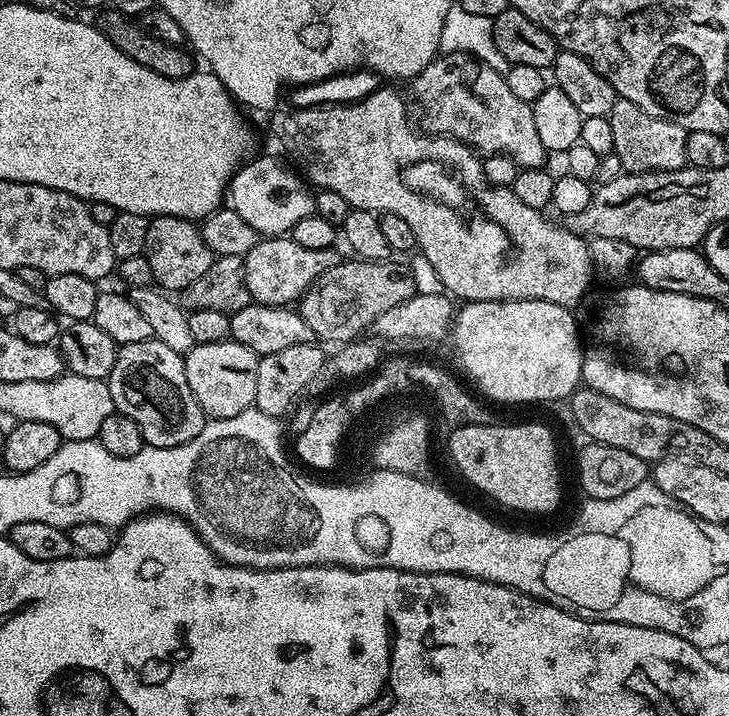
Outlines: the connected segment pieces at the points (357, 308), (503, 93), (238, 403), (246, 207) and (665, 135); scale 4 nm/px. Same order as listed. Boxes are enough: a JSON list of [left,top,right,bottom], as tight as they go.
[[298,259,417,341],[411,52,546,169],[184,338,260,420],[226,156,316,237],[607,98,689,172]]

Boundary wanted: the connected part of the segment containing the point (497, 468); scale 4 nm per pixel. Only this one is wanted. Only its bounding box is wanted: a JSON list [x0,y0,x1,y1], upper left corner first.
[448,424,560,512]

